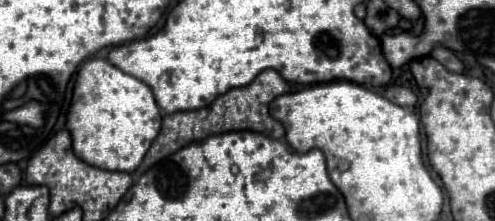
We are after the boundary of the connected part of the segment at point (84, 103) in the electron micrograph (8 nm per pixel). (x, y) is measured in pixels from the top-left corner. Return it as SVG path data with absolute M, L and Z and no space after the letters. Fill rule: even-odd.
M91 58L81 66L75 80L75 88L73 88L71 108L67 114L67 128L71 132L73 150L77 158L85 158L87 164L97 166L101 170L133 172L141 164L153 140L157 138L161 130L161 120L163 120L161 110L155 102L151 88L145 82L141 82L131 74L121 72L117 66L113 66L109 60L103 60L103 58Z

